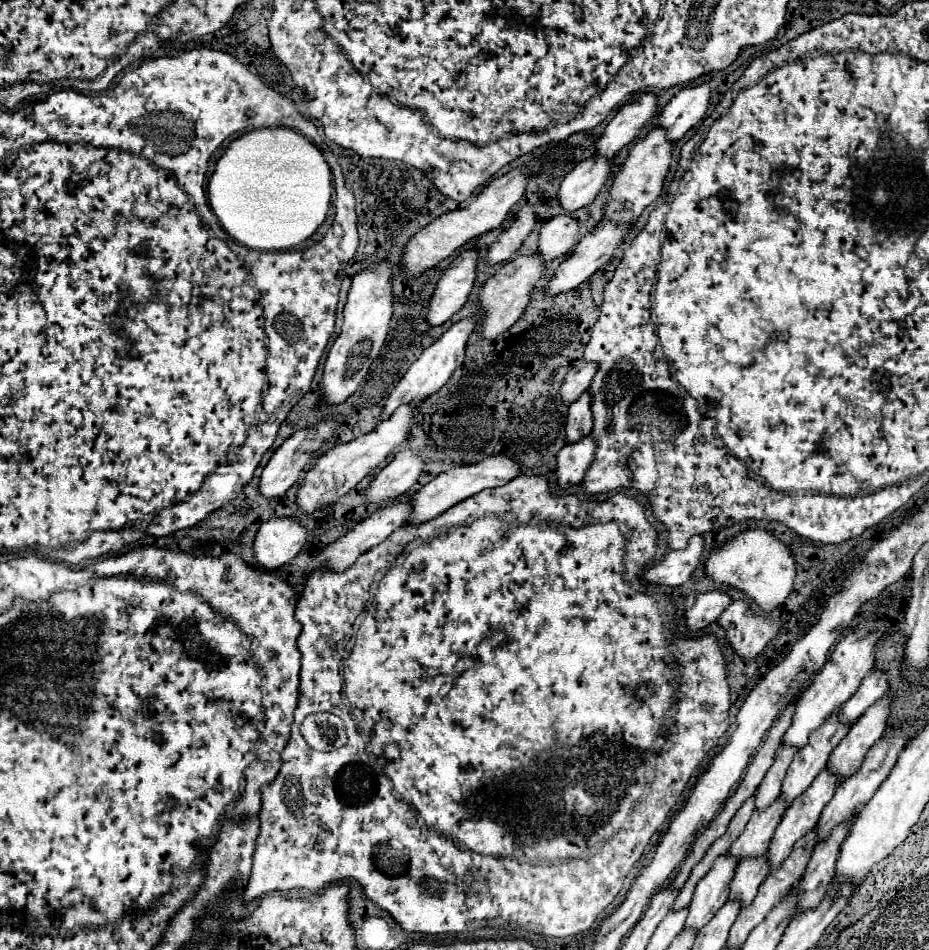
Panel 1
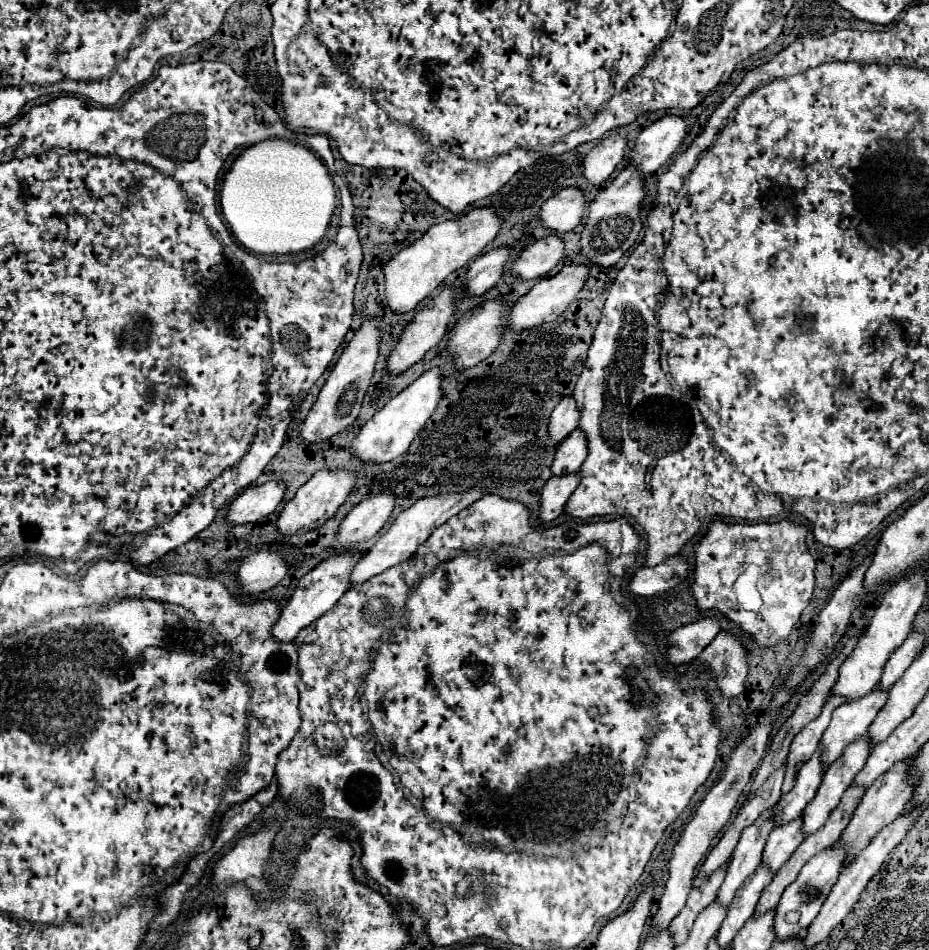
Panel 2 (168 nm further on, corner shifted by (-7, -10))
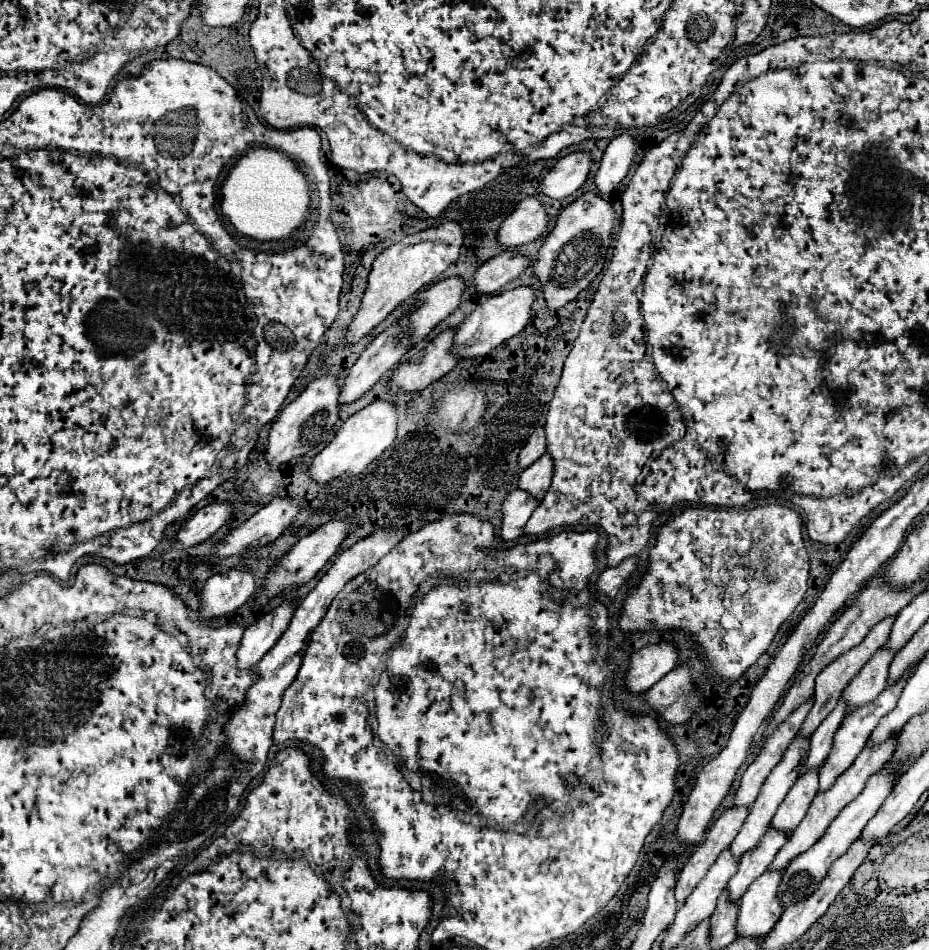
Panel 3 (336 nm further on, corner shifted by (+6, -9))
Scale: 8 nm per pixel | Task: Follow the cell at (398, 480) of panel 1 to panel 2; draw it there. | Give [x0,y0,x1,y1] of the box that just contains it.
[338,494,398,548]

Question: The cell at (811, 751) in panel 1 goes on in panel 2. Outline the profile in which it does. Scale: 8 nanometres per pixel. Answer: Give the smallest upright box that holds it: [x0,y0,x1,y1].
[818,690,888,768]

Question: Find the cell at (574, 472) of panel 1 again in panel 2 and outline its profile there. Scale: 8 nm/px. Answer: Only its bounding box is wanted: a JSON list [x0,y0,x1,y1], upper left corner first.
[540,472,580,522]

